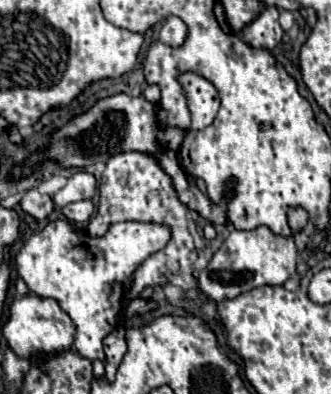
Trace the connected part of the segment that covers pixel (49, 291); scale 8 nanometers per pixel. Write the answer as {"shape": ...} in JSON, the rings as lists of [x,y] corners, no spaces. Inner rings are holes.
{"shape":[[[56,220],[46,224],[40,232],[32,234],[20,252],[16,254],[16,270],[20,278],[26,282],[30,292],[42,294],[48,298],[54,298],[60,308],[72,318],[76,326],[76,336],[74,336],[74,346],[76,350],[90,360],[104,360],[104,350],[102,350],[102,340],[104,336],[114,328],[120,308],[122,308],[122,296],[124,296],[124,284],[128,276],[136,270],[136,266],[148,258],[150,254],[158,252],[166,242],[170,240],[170,230],[160,224],[152,222],[118,222],[112,224],[106,236],[102,238],[90,238],[86,230],[74,228],[66,220]]]}

